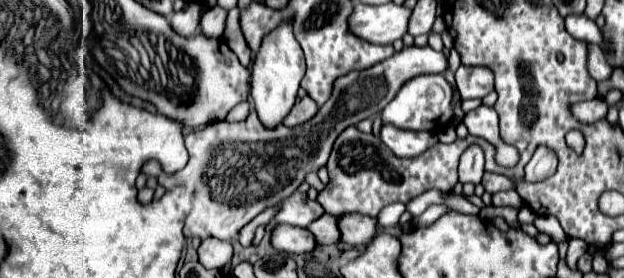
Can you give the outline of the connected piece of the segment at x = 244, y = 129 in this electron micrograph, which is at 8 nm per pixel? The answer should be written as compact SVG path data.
M431 46L403 48L393 58L383 60L377 66L339 78L339 82L335 82L335 94L331 94L329 102L319 108L315 118L301 126L277 126L275 130L267 130L259 122L255 110L251 110L249 118L243 122L217 122L187 134L185 146L189 150L189 162L179 174L167 176L156 160L146 162L141 173L157 178L159 186L165 190L173 190L175 186L187 186L193 190L195 206L191 206L191 212L185 218L185 238L205 240L213 236L219 240L237 240L245 224L249 224L265 208L289 198L309 170L317 170L327 164L335 138L347 126L381 112L411 78L423 74L443 74L445 70L447 56L443 52L435 52Z

